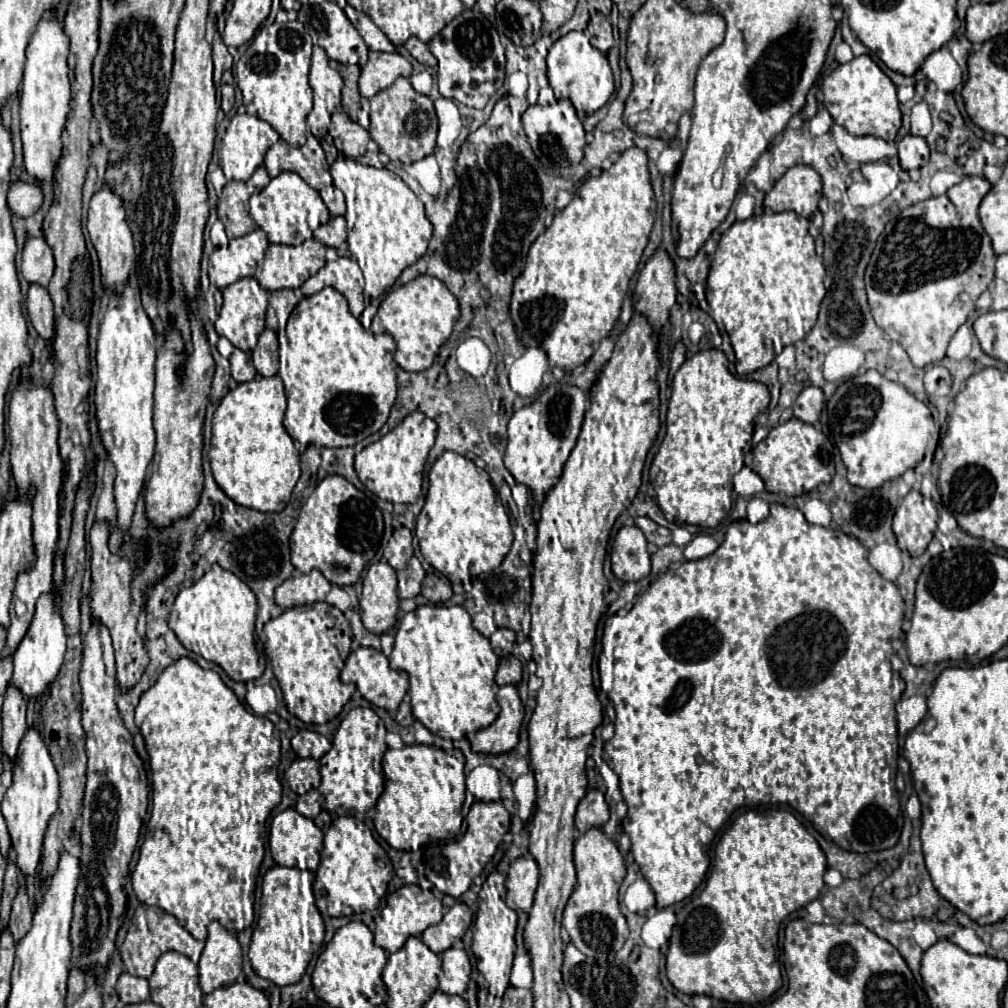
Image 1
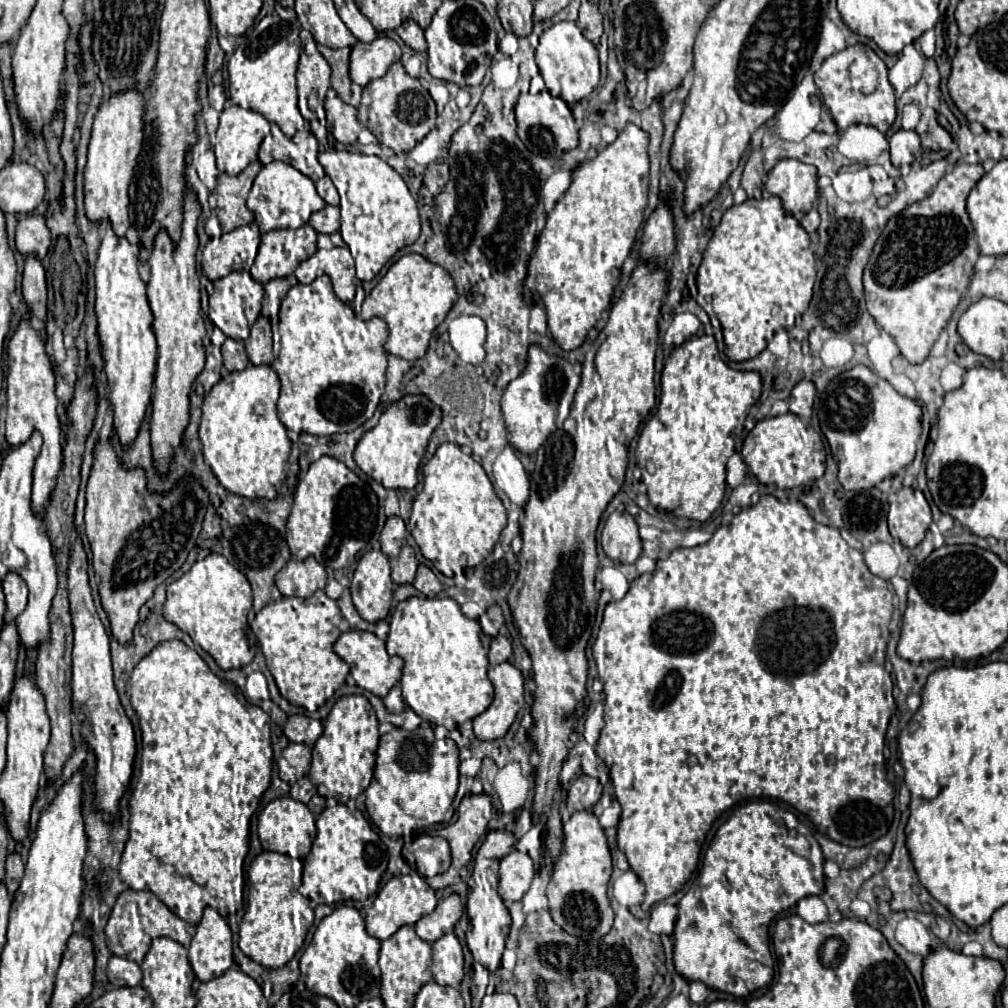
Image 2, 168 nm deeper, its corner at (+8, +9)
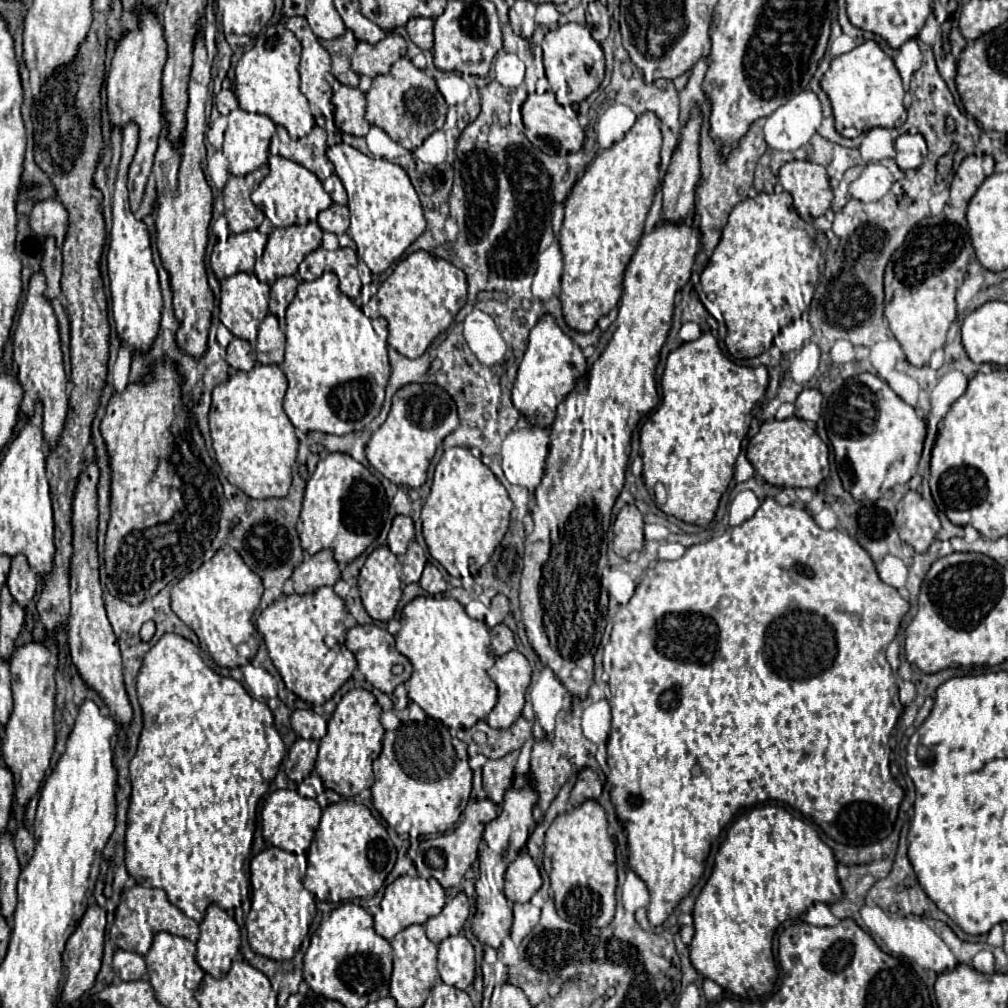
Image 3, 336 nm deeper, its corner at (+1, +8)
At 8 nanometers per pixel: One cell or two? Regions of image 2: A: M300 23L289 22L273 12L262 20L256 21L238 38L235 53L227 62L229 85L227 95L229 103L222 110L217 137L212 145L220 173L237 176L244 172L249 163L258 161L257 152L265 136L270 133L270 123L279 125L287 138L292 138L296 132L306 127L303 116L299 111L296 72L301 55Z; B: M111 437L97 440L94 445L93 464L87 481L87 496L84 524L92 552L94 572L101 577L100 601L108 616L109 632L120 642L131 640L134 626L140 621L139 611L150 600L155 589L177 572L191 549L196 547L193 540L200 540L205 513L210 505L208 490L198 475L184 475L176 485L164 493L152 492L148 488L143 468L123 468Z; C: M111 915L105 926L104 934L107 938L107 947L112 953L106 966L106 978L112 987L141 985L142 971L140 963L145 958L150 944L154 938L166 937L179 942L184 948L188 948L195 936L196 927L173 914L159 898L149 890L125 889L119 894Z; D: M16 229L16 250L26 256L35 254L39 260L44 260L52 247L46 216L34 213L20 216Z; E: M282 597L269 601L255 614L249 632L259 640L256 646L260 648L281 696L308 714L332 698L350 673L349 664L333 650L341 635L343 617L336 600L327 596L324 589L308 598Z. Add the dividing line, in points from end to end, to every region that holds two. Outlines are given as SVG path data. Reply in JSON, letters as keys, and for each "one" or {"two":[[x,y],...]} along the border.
{"A":{"two":[[228,103],[234,103],[243,108],[258,111],[270,122]]},"B":"one","C":{"two":[[112,955],[126,957],[139,964]]},"D":"one","E":"one"}

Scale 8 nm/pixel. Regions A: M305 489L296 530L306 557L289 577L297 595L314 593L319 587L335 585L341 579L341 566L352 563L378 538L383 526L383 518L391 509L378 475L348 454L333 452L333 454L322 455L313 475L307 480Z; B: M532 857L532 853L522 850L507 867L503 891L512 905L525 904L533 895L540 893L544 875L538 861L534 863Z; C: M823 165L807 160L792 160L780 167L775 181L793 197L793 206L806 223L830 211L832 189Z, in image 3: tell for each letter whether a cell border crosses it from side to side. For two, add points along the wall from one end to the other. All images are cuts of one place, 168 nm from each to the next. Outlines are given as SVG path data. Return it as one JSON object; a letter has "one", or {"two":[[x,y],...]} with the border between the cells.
{"A":{"two":[[306,555],[327,548],[332,553],[333,559],[341,565]]},"B":"one","C":"one"}

